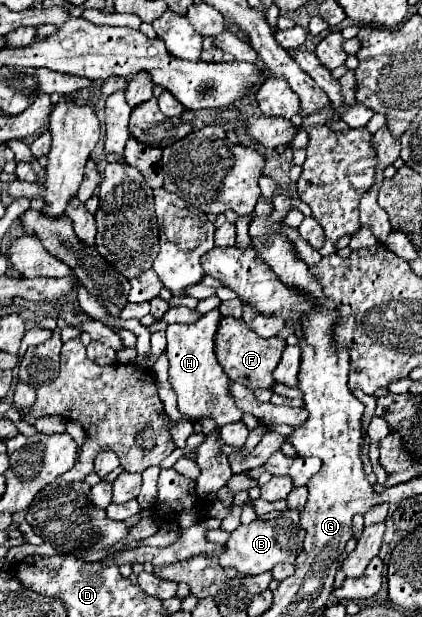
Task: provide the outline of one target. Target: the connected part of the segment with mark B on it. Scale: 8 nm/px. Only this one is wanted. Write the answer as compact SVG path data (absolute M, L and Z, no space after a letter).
M285 511L275 519L255 519L249 525L239 525L229 541L225 543L225 551L219 557L219 563L223 567L233 567L235 571L243 575L259 575L263 571L271 571L277 563L295 563L299 551L303 551L303 539L305 531L299 525L299 513L297 511Z

